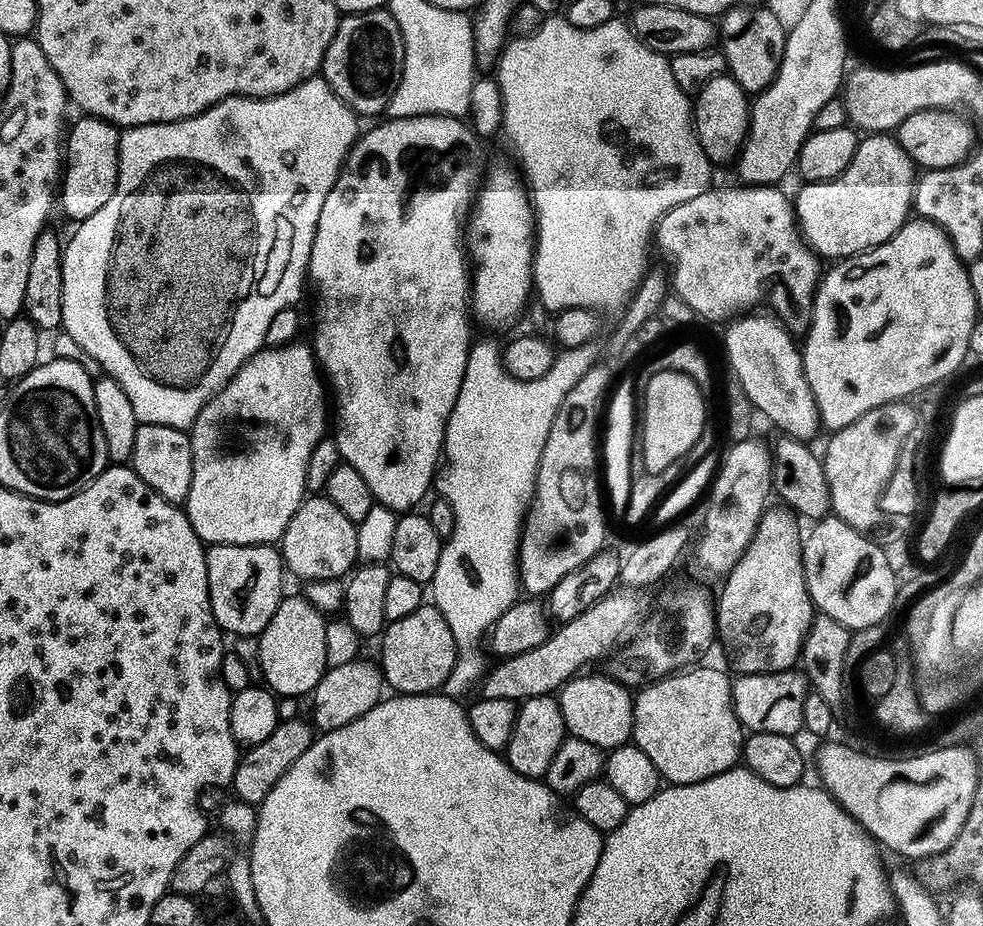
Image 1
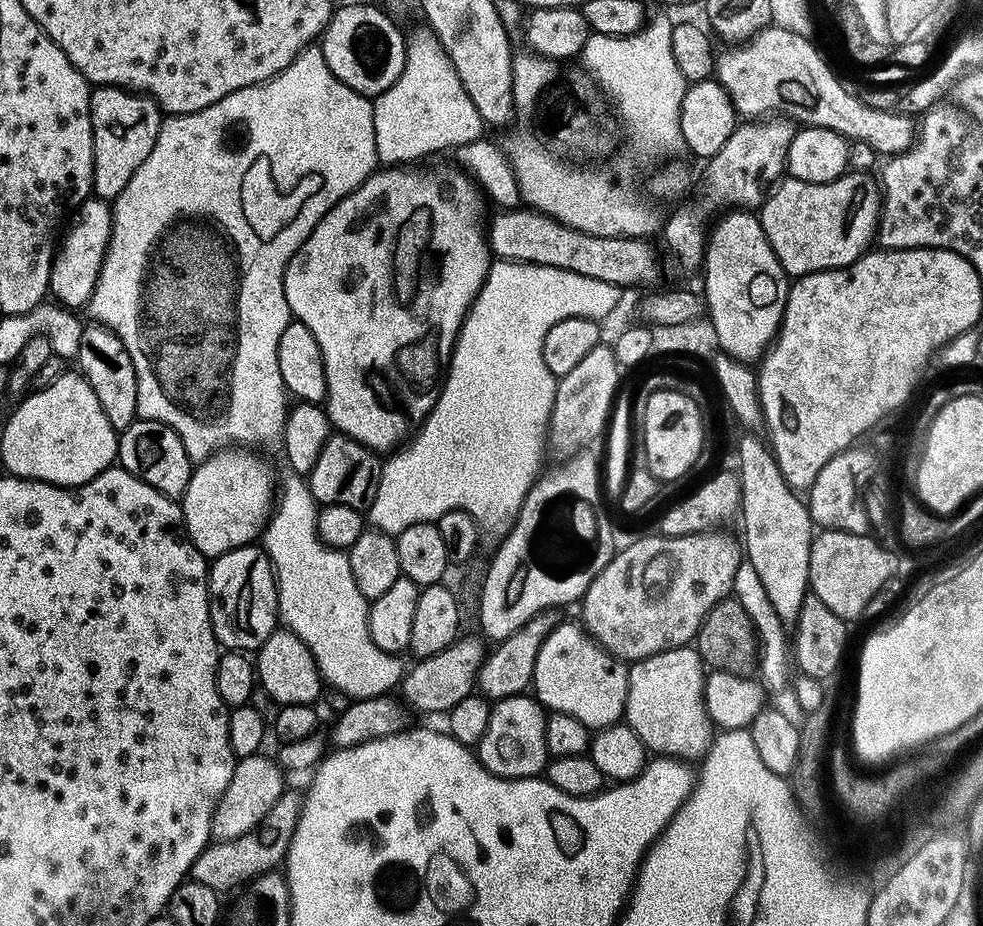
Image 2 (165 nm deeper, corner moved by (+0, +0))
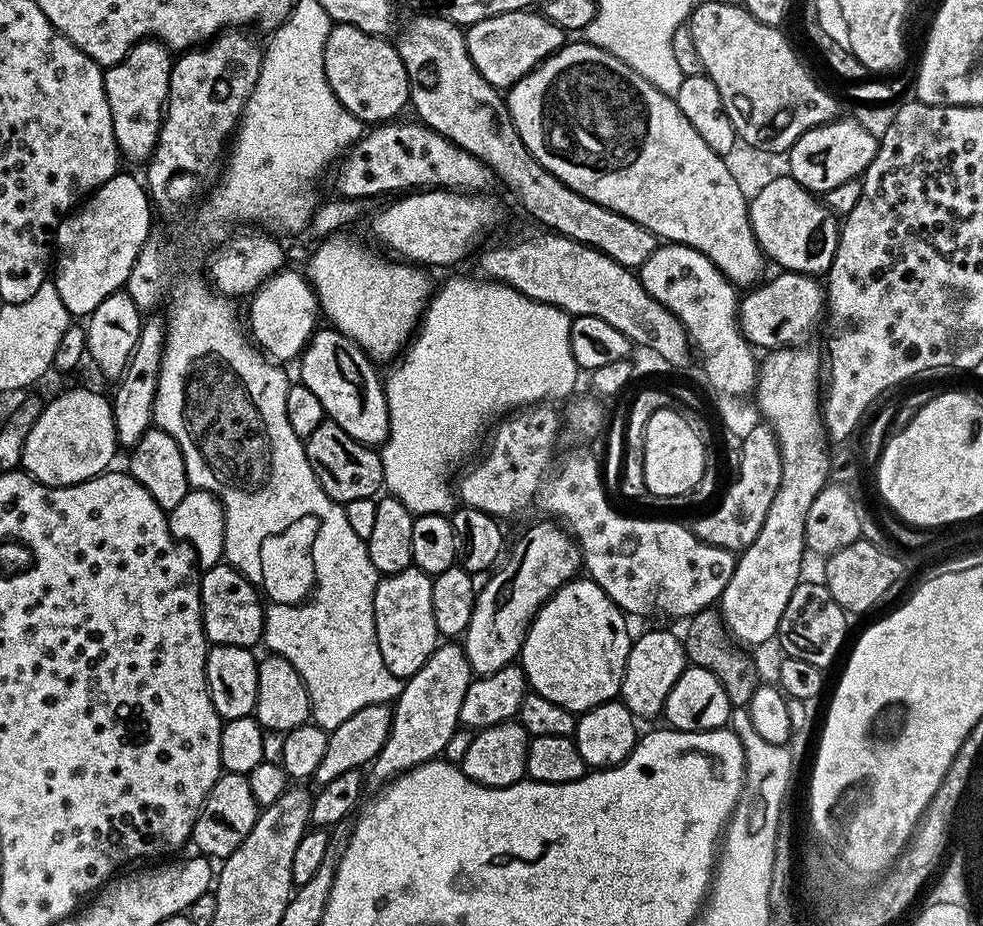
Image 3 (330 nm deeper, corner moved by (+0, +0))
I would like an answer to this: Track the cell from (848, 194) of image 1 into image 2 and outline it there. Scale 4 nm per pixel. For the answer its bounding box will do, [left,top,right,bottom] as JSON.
[759,171,882,278]

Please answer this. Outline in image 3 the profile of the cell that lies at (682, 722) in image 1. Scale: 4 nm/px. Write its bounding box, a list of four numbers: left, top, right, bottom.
[619,632,685,721]

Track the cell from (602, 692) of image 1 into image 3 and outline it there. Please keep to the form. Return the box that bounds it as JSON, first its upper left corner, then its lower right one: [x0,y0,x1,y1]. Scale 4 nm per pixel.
[519,578,633,713]

